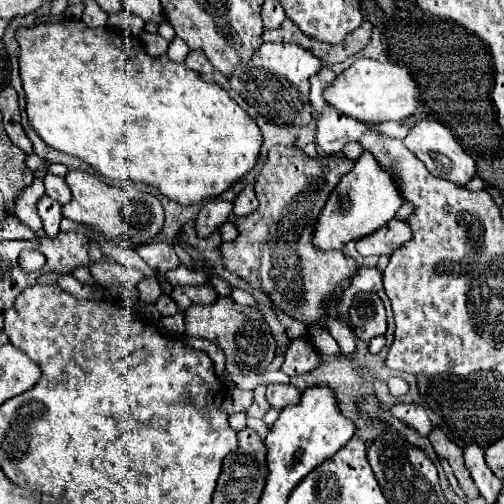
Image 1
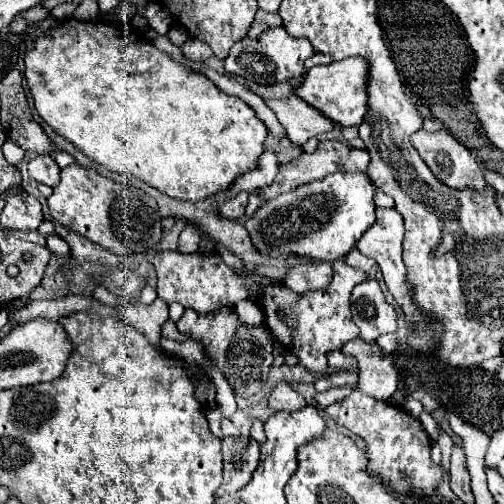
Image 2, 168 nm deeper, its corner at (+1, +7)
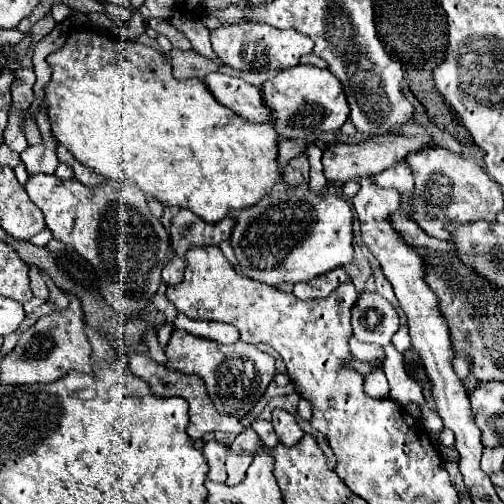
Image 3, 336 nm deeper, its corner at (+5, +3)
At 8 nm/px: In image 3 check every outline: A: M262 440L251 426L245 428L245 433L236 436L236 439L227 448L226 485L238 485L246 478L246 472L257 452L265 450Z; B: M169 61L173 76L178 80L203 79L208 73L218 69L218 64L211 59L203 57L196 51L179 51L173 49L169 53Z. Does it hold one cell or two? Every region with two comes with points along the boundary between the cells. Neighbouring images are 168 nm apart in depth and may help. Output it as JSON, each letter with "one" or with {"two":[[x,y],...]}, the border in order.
{"A":{"two":[[228,448],[249,452],[253,455]]},"B":"one"}

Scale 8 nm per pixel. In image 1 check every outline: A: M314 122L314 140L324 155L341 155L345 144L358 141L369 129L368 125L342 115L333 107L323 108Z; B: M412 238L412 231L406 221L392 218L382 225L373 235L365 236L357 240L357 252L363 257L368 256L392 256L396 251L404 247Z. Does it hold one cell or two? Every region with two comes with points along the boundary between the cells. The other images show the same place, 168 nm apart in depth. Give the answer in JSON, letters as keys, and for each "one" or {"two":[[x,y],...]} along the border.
{"A":"one","B":"one"}

